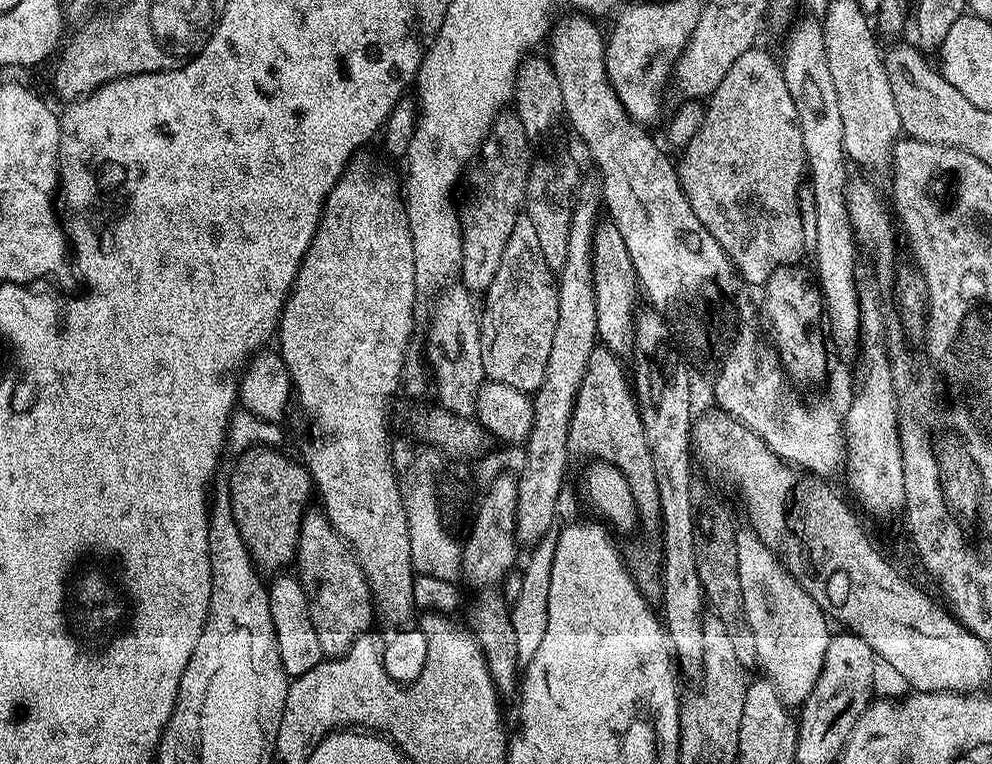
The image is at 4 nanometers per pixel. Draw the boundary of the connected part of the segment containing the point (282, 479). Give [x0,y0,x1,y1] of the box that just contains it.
[228,446,314,574]

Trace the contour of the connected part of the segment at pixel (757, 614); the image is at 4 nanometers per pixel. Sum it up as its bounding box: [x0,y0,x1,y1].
[737,526,830,706]

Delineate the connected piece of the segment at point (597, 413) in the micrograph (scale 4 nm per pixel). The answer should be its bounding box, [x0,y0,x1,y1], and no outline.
[568,346,660,517]

